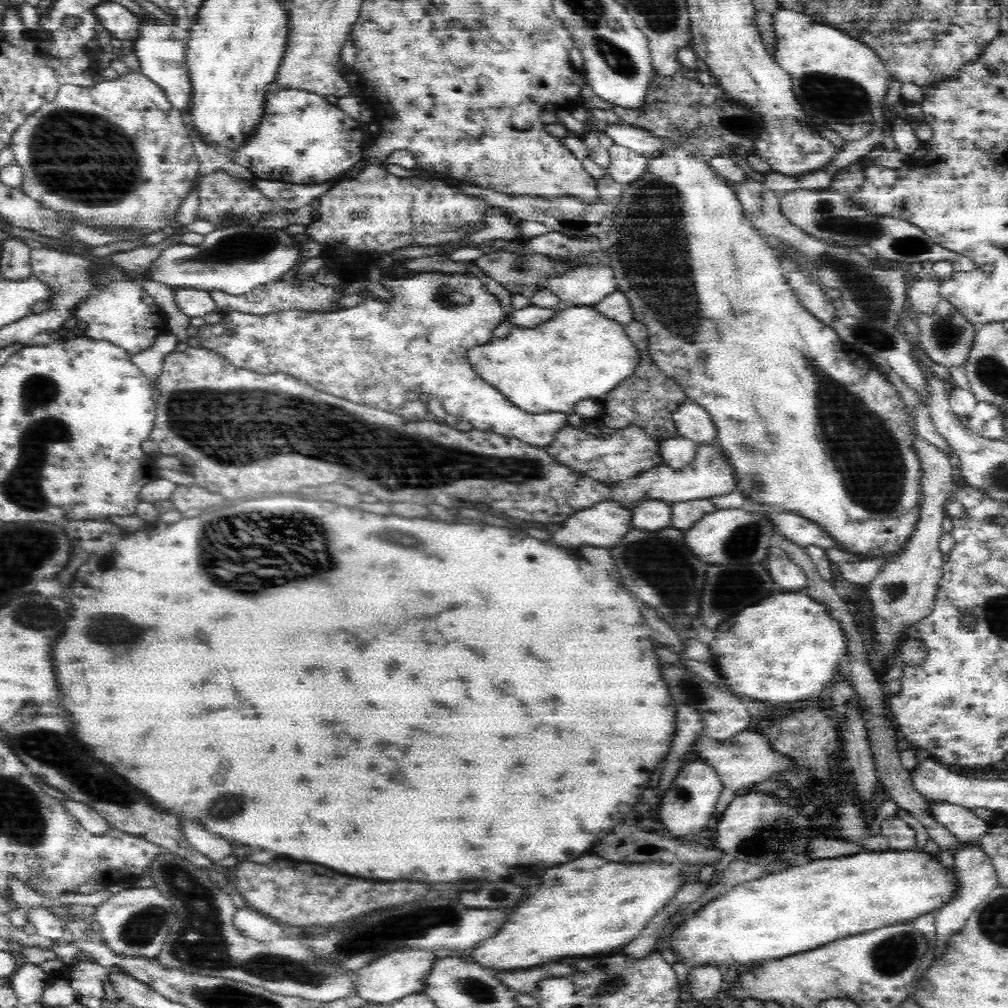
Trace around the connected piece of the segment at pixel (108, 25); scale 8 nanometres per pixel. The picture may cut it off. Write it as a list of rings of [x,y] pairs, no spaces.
[[[110,1],[99,6],[96,16],[99,16],[99,24],[117,40],[135,41],[140,38],[140,26],[144,26],[142,19],[122,4]]]

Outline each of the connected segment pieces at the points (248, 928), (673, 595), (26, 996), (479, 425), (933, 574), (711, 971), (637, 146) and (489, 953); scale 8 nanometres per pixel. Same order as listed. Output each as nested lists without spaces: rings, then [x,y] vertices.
[[[239,906],[239,909],[235,912],[234,926],[244,936],[262,942],[273,941],[285,936],[284,928],[280,925],[280,922],[274,922],[272,918],[248,910],[244,906]]]
[[[672,525],[660,529],[659,532],[632,529],[618,546],[609,549],[622,584],[642,602],[652,606],[658,616],[672,626],[686,626],[698,616],[700,592],[708,572],[706,568],[700,568],[700,558],[692,554],[692,550],[686,546],[684,532],[686,530],[679,530]]]
[[[24,960],[22,966],[10,977],[19,1003],[28,1005],[42,1001],[50,977],[38,964]]]
[[[423,272],[414,274],[414,276],[389,278],[383,275],[378,281],[384,288],[392,293],[392,300],[384,301],[382,298],[367,293],[365,289],[359,289],[362,294],[362,300],[352,308],[337,310],[331,312],[318,311],[301,311],[301,310],[283,310],[279,313],[270,313],[267,316],[251,316],[246,313],[225,313],[222,317],[222,322],[218,324],[205,324],[198,327],[198,332],[195,337],[188,337],[187,344],[192,347],[207,348],[214,353],[218,353],[226,360],[230,361],[236,368],[245,368],[256,371],[260,374],[286,373],[296,377],[305,384],[310,385],[313,389],[355,402],[358,405],[370,405],[380,410],[388,412],[396,412],[404,403],[405,397],[417,397],[419,394],[428,394],[428,396],[438,396],[442,402],[442,408],[447,414],[460,415],[470,420],[474,424],[473,428],[481,431],[496,432],[496,434],[508,437],[517,438],[529,445],[534,445],[540,448],[547,448],[552,445],[555,440],[555,434],[564,426],[568,425],[568,420],[563,414],[556,412],[544,413],[528,413],[523,412],[520,408],[508,406],[508,402],[504,402],[504,398],[500,398],[500,392],[497,390],[488,390],[488,386],[484,386],[484,382],[480,382],[480,377],[477,374],[472,374],[472,366],[468,364],[466,355],[468,350],[473,346],[480,346],[490,342],[495,338],[494,330],[500,324],[505,323],[506,315],[498,298],[492,295],[482,284],[482,281],[469,273],[441,273],[441,272]]]
[[[916,436],[915,448],[919,453],[922,471],[922,482],[920,482],[922,506],[920,506],[918,524],[910,534],[904,550],[898,556],[894,556],[894,560],[888,566],[883,566],[878,576],[869,582],[871,603],[874,606],[874,624],[878,634],[876,638],[878,644],[870,654],[872,664],[876,664],[874,670],[880,670],[878,664],[882,664],[888,656],[892,656],[892,652],[896,652],[900,638],[908,632],[908,629],[924,621],[934,609],[939,580],[942,576],[945,555],[940,551],[939,540],[944,534],[943,520],[947,518],[945,506],[956,491],[952,480],[952,464],[950,457],[922,436]]]
[[[712,965],[691,968],[688,974],[688,984],[692,996],[697,1001],[708,1001],[720,993],[724,984],[722,972]]]
[[[601,124],[600,129],[606,133],[616,145],[624,146],[644,155],[648,160],[652,155],[662,154],[665,144],[661,137],[636,125],[623,124]]]
[[[592,854],[582,856],[574,862],[556,866],[556,870],[546,870],[540,888],[508,918],[496,935],[482,940],[480,948],[474,952],[478,965],[496,973],[518,973],[552,964],[558,958],[570,956],[592,956],[613,952],[618,946],[630,944],[642,928],[670,904],[671,898],[690,881],[689,875],[677,872],[675,866],[661,866],[655,862],[616,866],[617,862],[600,862]]]

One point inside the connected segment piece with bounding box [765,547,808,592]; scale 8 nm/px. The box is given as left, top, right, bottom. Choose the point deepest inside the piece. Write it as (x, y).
(786, 574)

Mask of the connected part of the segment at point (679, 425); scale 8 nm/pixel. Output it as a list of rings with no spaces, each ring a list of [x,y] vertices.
[[[685,400],[672,416],[678,435],[695,444],[707,444],[716,439],[716,428],[704,408],[694,401]]]

